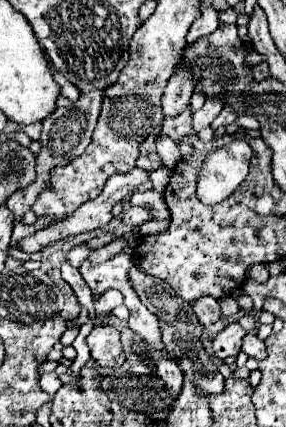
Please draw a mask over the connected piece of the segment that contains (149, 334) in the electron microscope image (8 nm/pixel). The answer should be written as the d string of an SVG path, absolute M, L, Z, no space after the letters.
M131 286L123 288L123 296L125 296L125 306L129 308L129 328L137 332L141 338L145 338L155 350L165 350L165 344L161 342L161 330L159 330L157 316L151 314L143 306L143 302L139 300L139 296L135 294Z

